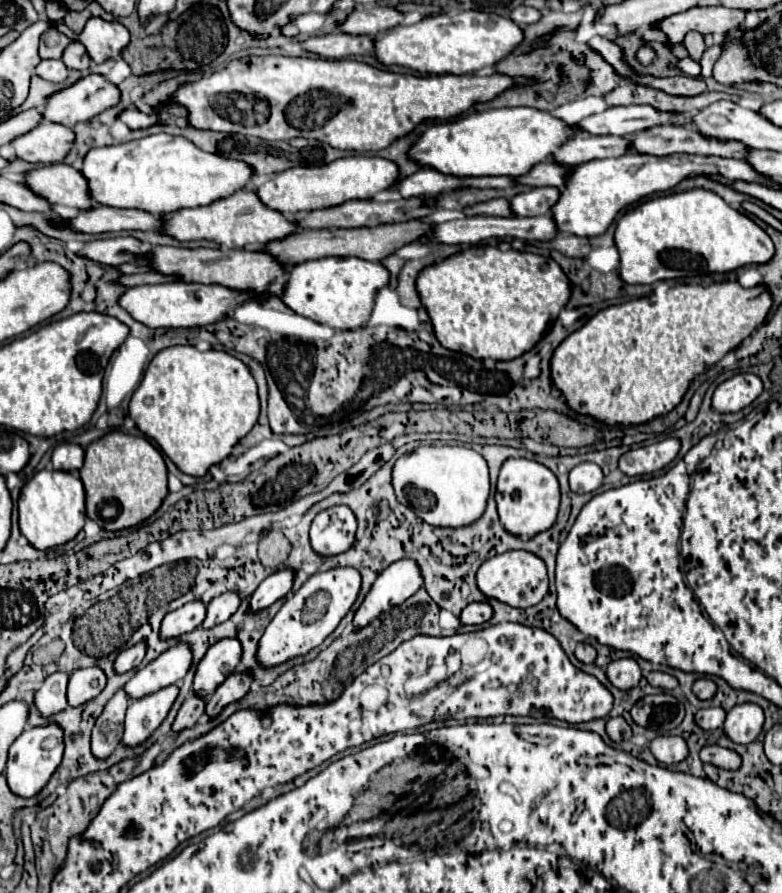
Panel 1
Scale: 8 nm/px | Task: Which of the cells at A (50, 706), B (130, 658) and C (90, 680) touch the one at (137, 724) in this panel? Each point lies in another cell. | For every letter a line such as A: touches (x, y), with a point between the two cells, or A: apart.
A: apart
B: apart
C: apart

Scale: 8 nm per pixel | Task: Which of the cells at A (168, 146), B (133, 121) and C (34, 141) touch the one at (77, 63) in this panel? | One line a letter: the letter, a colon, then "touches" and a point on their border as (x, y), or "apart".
A: apart
B: apart
C: apart

